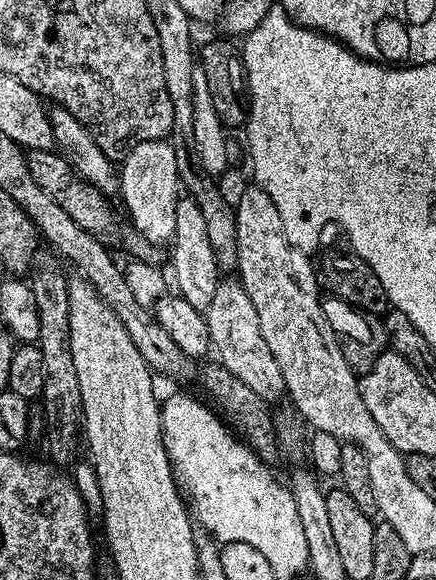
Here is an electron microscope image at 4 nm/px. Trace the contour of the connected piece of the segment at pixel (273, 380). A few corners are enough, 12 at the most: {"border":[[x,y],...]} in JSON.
{"border":[[238,280],[206,307],[211,349],[250,392],[286,391]]}

